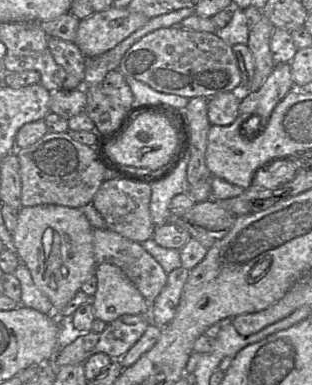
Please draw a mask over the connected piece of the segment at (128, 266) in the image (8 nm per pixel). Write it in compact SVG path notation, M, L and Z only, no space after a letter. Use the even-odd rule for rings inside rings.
M93 229L93 249L97 265L107 263L118 266L149 304L155 301L167 283L168 274L140 243L131 241L108 229Z

